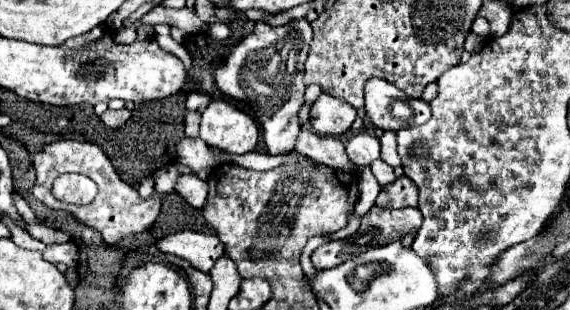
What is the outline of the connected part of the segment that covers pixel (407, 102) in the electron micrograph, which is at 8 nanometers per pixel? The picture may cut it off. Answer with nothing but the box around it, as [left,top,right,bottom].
[364,78,430,130]

